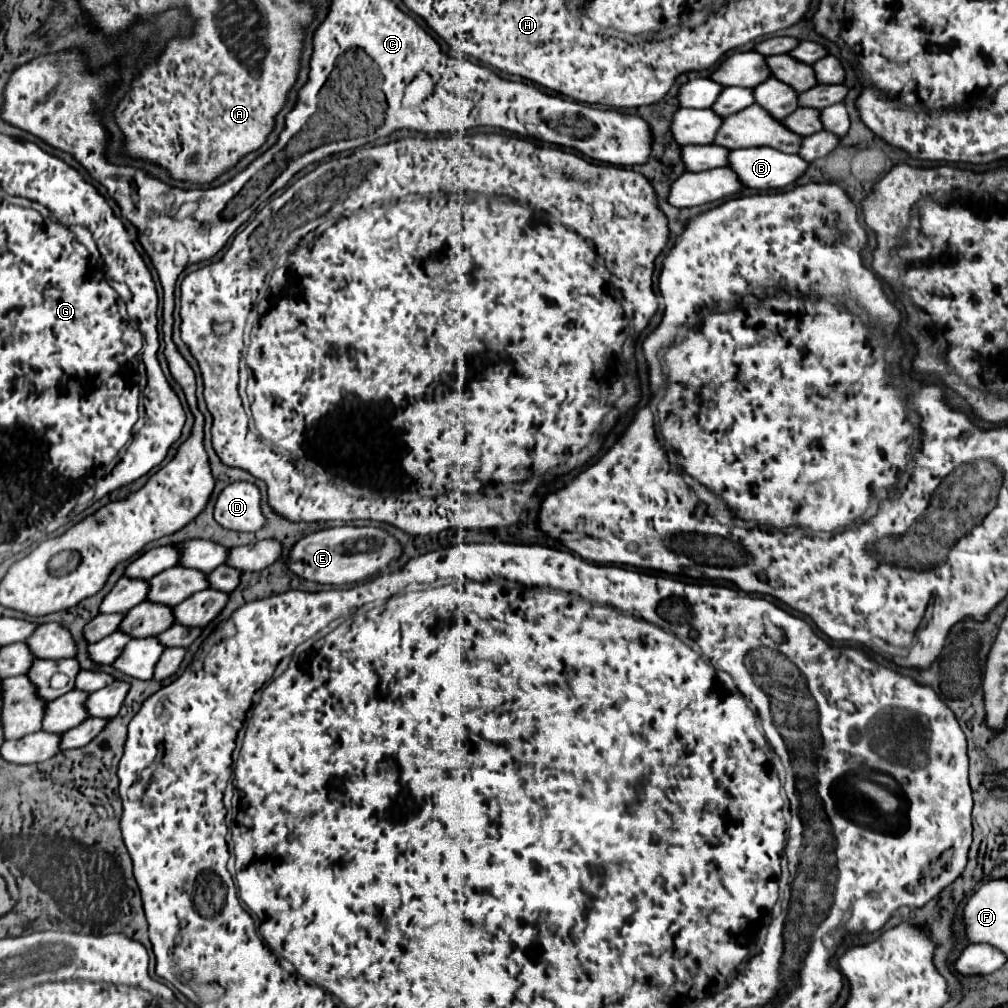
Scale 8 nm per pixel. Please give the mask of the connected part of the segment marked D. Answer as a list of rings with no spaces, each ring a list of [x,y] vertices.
[[[233,482],[217,496],[213,518],[227,530],[257,532],[265,518],[259,508],[259,488],[251,482]]]

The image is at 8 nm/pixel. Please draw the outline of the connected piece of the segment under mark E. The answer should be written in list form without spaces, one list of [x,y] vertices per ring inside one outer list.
[[[339,526],[329,530],[319,530],[313,534],[303,536],[295,542],[295,546],[289,552],[289,558],[285,564],[293,574],[299,578],[319,582],[319,584],[353,584],[361,582],[375,572],[379,572],[383,566],[387,566],[391,560],[399,556],[399,542],[387,534],[381,528],[357,528],[357,526]]]

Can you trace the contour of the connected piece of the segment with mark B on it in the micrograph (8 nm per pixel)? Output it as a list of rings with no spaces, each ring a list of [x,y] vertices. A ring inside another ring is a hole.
[[[773,148],[731,150],[727,158],[727,166],[751,190],[785,188],[807,170],[807,162],[797,154],[783,154]]]

